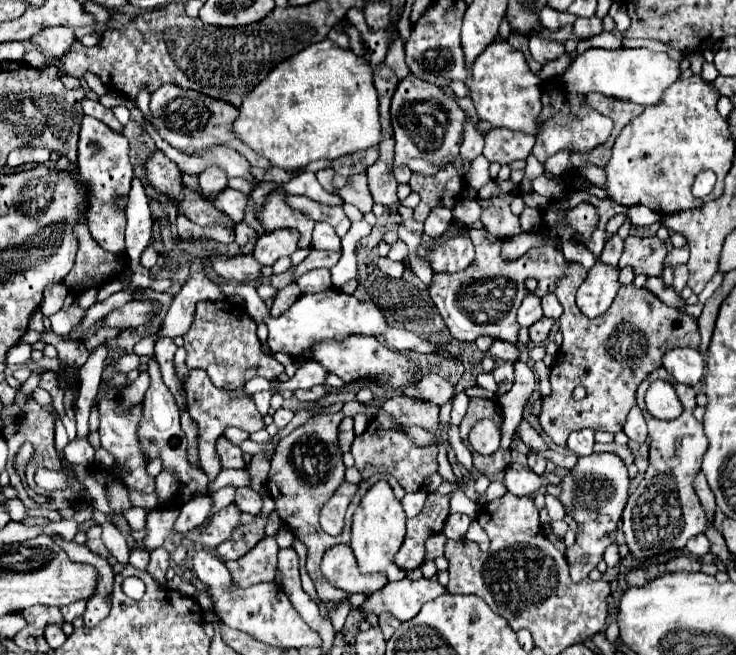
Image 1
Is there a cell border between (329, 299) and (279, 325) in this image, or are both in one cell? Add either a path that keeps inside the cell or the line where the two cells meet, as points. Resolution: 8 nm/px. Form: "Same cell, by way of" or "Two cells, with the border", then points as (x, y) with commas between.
Same cell, by way of (286, 326)

